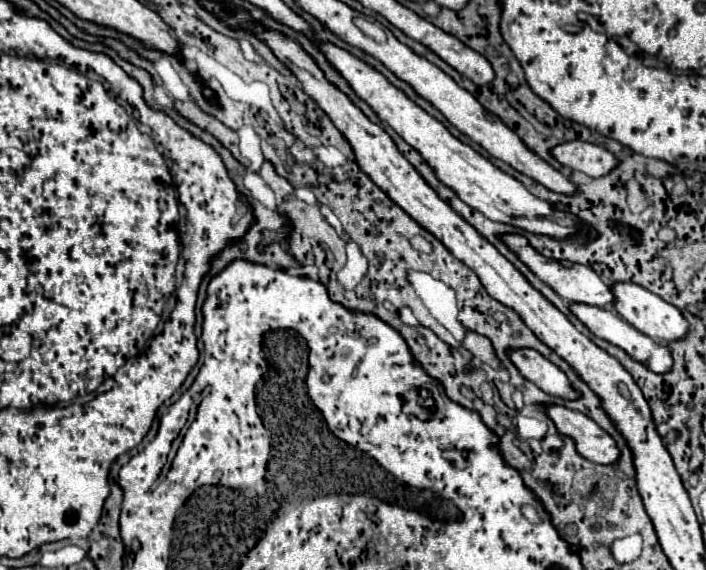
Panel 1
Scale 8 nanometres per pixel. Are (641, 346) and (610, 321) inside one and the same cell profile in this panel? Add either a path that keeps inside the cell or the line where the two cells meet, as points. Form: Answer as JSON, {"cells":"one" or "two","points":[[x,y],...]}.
{"cells":"one","points":[[625,337]]}

